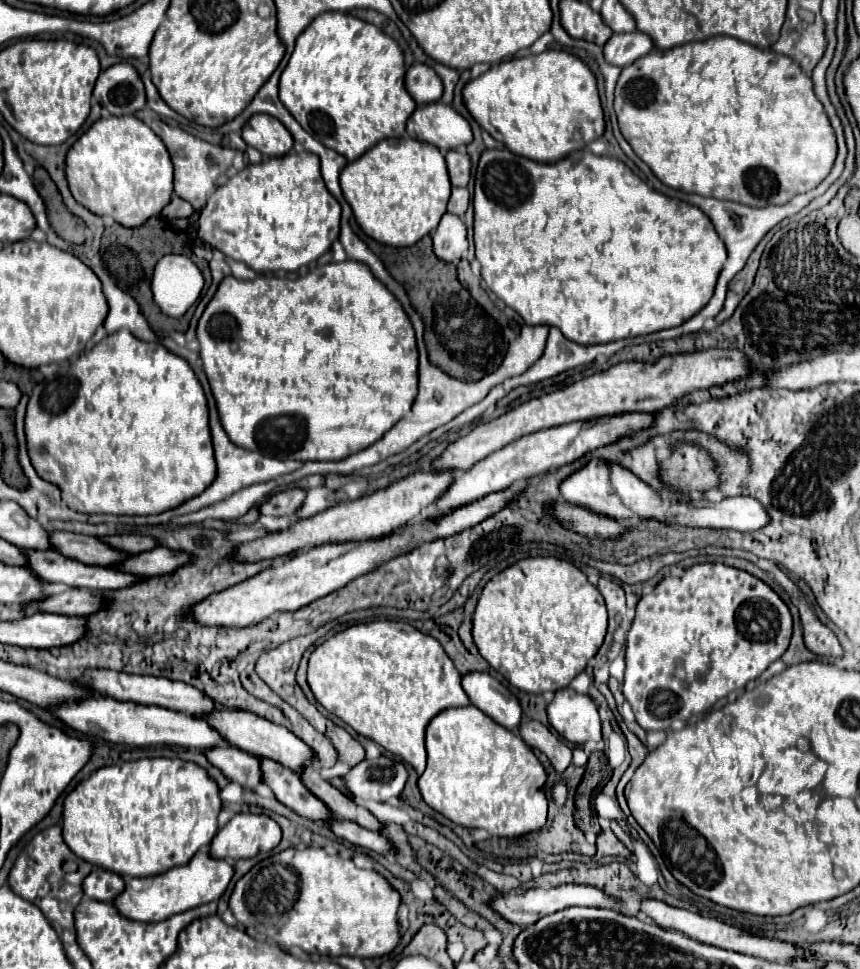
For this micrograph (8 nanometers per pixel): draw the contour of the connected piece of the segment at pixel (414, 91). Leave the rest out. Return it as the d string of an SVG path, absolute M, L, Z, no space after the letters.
M412 64L404 76L406 90L418 106L436 102L442 96L442 80L426 64Z

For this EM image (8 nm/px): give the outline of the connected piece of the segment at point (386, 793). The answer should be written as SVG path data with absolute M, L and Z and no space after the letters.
M380 756L376 760L364 758L356 766L352 766L348 774L342 776L342 780L356 798L392 802L404 788L406 768L402 762L388 756Z

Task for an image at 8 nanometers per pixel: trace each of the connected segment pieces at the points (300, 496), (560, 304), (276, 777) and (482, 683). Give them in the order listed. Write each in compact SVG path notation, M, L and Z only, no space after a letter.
M302 488L287 489L286 491L275 494L272 500L270 500L270 504L273 501L278 508L280 507L280 510L274 508L272 516L282 516L280 512L290 516L296 514L302 508L304 498L306 498L306 490L302 490Z
M506 148L484 150L478 162L474 184L474 246L476 246L476 258L482 264L482 278L486 286L506 306L514 308L524 318L526 324L556 326L566 338L572 338L572 342L580 344L604 344L680 326L682 322L692 318L696 310L702 310L706 302L712 298L716 278L726 262L726 246L718 238L710 218L702 214L700 208L690 206L676 198L668 198L656 190L650 190L636 174L632 174L632 170L626 164L612 160L610 156L596 156L586 148L572 152L568 154L568 158L562 158L560 162L552 164L542 164L516 156Z
M260 758L260 770L264 770L264 784L270 786L274 796L288 808L296 810L300 816L310 818L314 822L330 818L330 810L314 798L314 794L302 786L300 774L296 770L288 770L286 766L280 766L278 762L272 762L268 758Z
M486 672L464 674L462 686L470 702L478 710L482 710L486 716L490 716L500 726L516 732L520 718L522 718L522 708L516 696L506 686L502 686L496 678L492 678Z

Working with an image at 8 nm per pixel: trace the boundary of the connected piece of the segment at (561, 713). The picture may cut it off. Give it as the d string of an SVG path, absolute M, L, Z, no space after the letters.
M562 688L546 708L550 726L568 742L584 744L588 740L602 740L600 718L590 696Z

